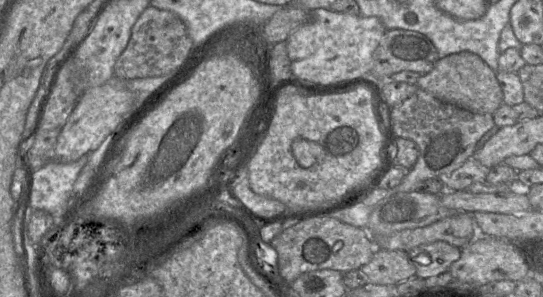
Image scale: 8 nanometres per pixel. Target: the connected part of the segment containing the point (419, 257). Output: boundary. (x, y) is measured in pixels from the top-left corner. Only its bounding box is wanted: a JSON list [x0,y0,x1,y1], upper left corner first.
[408,241,461,279]

